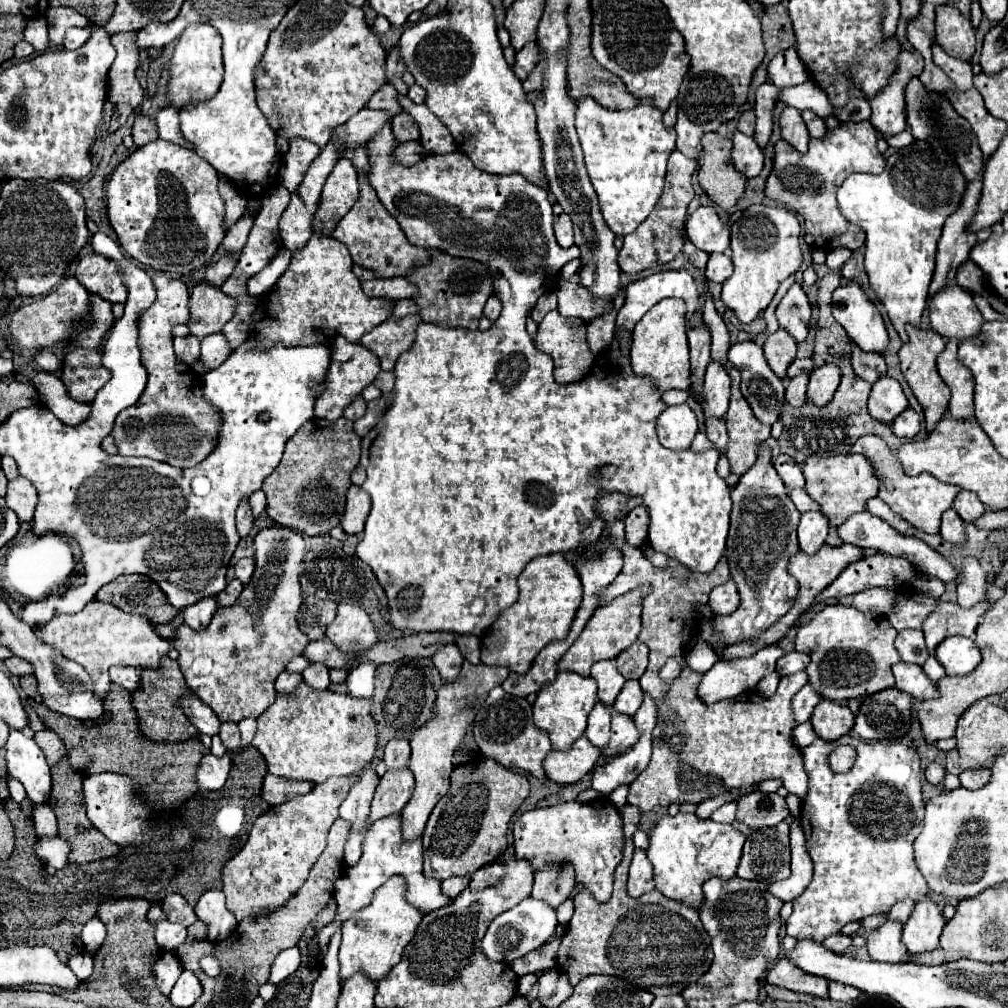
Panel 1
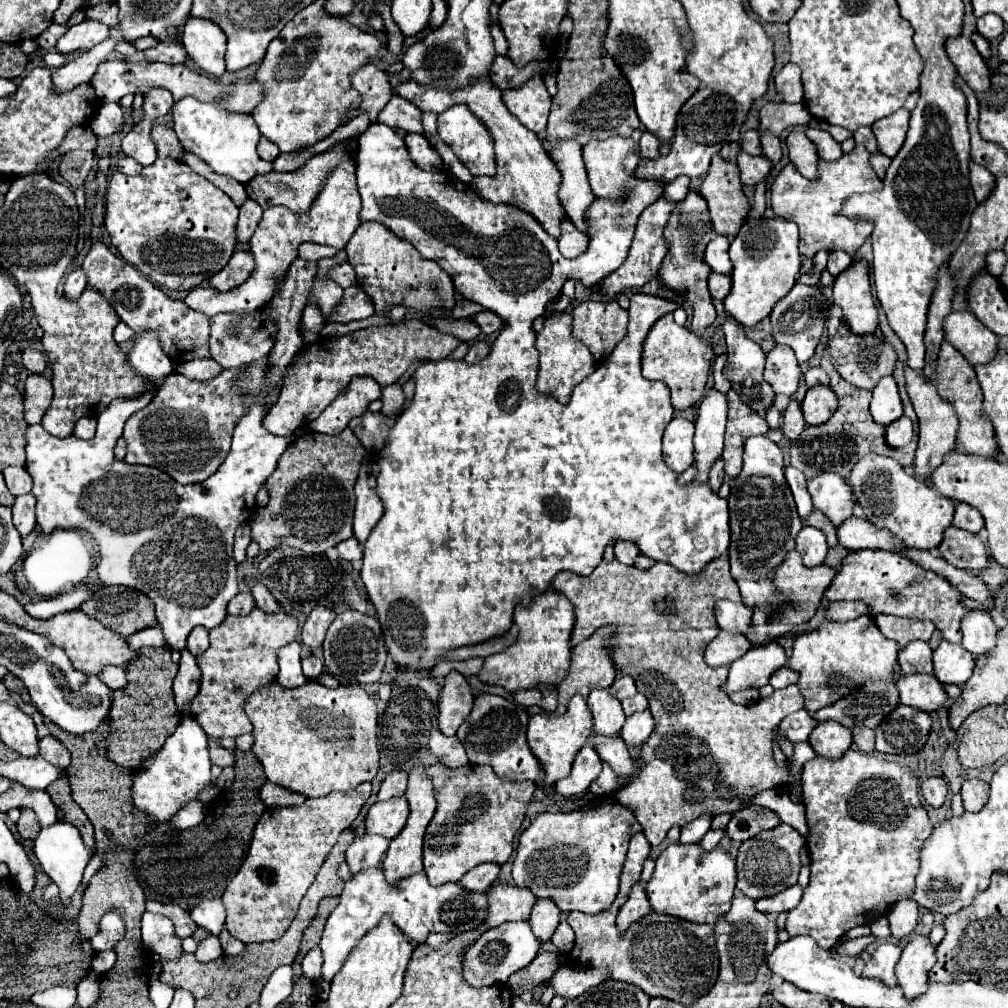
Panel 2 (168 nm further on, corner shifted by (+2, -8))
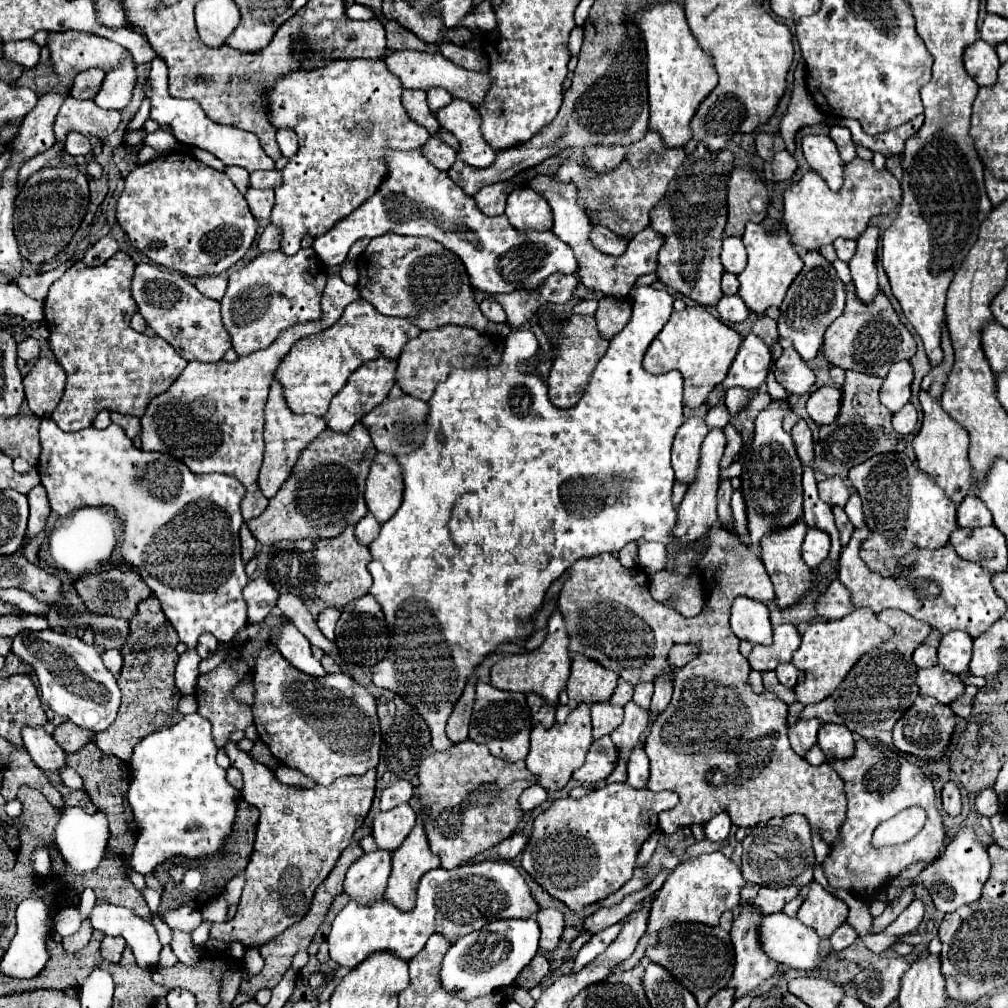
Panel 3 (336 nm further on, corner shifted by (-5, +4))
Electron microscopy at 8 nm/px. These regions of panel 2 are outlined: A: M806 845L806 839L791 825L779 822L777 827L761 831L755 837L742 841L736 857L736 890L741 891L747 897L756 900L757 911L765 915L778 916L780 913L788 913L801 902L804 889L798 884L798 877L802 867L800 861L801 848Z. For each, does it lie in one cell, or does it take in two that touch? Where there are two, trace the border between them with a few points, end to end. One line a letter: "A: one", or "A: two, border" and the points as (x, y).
A: two, border (797, 884), (786, 887), (781, 892), (772, 896), (765, 896), (756, 900)

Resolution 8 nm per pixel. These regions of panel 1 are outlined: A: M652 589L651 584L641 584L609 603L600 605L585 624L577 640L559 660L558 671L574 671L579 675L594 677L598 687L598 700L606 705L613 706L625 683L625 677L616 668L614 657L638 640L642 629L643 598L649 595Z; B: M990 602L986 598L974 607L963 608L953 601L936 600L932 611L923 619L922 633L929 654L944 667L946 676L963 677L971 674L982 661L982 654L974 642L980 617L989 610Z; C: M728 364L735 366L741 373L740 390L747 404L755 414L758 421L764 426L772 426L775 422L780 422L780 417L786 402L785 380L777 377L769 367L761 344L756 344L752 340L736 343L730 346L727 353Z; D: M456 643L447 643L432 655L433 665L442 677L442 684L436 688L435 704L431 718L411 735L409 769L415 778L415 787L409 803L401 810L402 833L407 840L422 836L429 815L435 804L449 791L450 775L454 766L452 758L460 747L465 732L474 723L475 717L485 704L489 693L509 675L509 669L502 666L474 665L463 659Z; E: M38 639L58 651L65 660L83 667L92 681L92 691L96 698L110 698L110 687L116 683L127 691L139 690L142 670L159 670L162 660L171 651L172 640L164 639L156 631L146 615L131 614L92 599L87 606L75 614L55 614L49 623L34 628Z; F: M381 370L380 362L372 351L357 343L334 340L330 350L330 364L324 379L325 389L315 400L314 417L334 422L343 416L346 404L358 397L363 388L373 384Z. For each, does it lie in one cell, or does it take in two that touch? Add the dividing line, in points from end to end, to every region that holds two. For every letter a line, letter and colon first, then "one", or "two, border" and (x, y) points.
A: two, border (613, 659), (597, 660), (590, 668), (590, 675)
B: two, border (973, 637), (967, 635), (947, 636), (934, 649), (934, 653)
C: one
D: two, border (463, 659), (455, 676), (451, 679), (442, 680)
E: two, border (141, 670), (138, 667), (114, 665), (108, 671), (112, 682)
F: one

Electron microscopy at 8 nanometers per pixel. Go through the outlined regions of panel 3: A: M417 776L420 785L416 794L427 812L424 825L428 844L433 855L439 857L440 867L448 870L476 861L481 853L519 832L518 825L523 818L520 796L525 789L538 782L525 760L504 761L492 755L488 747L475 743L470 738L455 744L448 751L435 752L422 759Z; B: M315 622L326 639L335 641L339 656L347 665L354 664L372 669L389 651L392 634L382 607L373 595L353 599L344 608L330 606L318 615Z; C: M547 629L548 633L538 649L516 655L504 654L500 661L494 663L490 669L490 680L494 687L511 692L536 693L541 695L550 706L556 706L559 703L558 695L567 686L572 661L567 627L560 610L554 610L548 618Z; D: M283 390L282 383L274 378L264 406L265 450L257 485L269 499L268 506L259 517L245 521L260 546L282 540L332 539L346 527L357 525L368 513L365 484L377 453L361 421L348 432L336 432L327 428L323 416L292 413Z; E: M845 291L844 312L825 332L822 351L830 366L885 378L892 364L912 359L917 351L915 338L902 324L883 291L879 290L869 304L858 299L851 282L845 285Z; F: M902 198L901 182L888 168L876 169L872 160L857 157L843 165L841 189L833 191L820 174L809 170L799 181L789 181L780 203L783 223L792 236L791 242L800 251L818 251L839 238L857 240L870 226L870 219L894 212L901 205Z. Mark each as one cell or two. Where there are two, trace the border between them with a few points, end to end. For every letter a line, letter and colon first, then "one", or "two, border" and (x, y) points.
A: one
B: two, border (341, 608), (334, 627), (334, 639)
C: one
D: two, border (327, 428), (318, 434), (299, 453), (290, 474), (269, 499)
E: one
F: one

